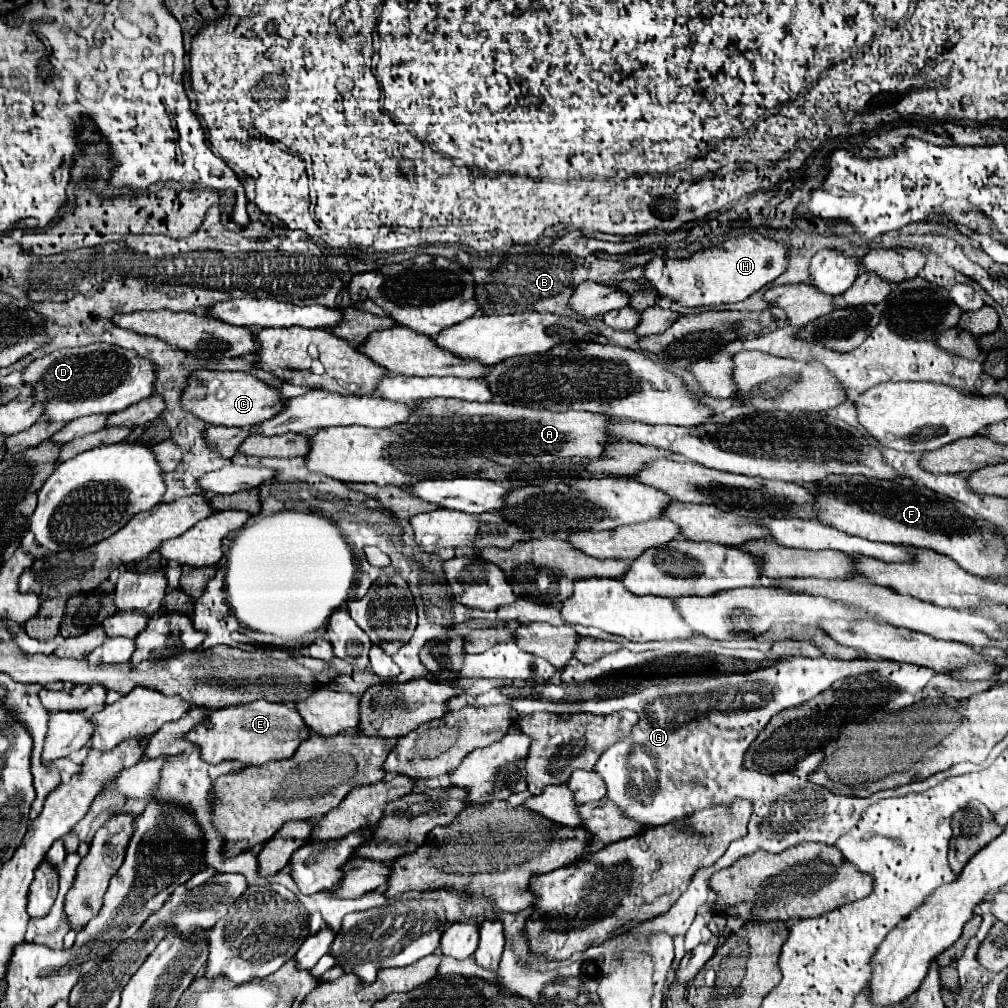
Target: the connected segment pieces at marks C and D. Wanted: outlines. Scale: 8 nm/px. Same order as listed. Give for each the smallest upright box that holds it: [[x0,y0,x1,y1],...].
[[182,368,284,428],[22,344,152,422]]

